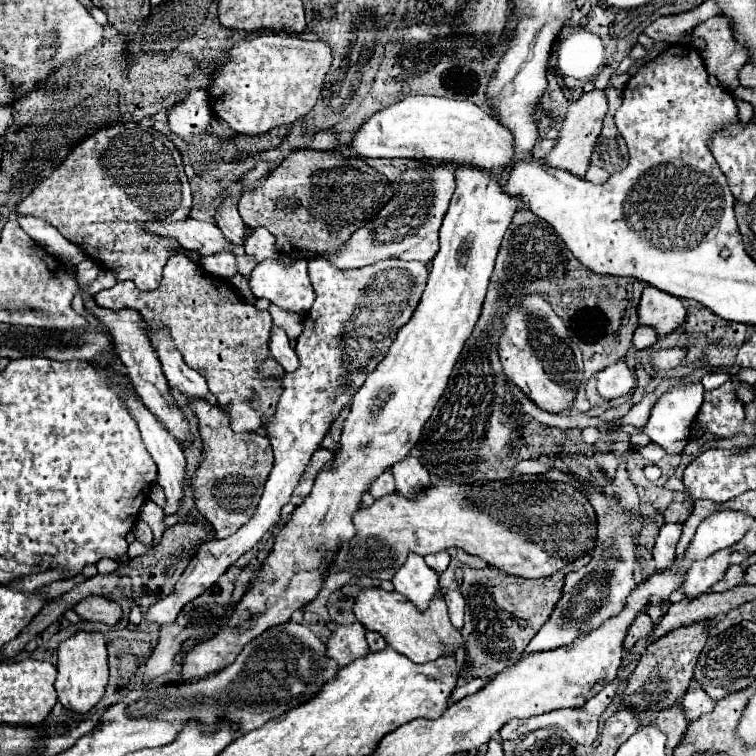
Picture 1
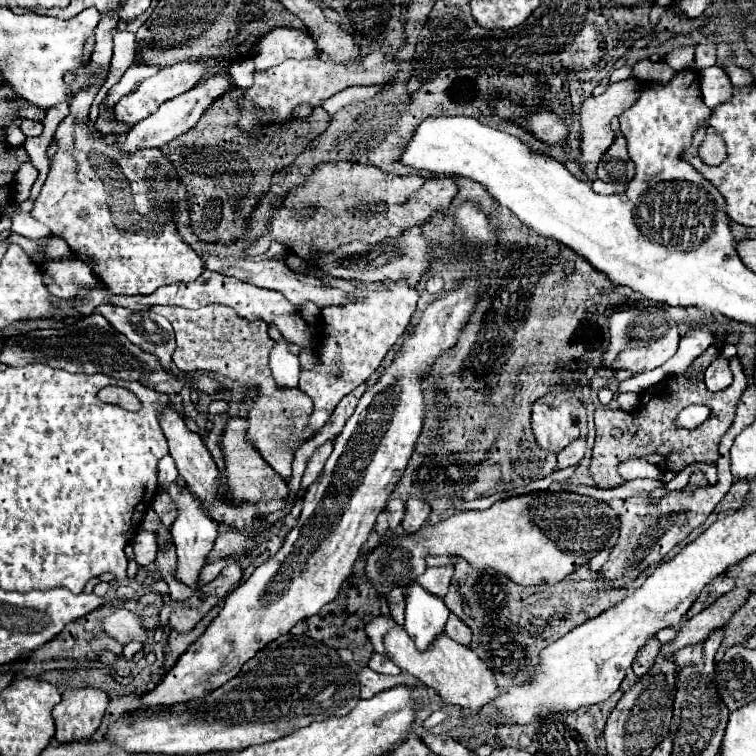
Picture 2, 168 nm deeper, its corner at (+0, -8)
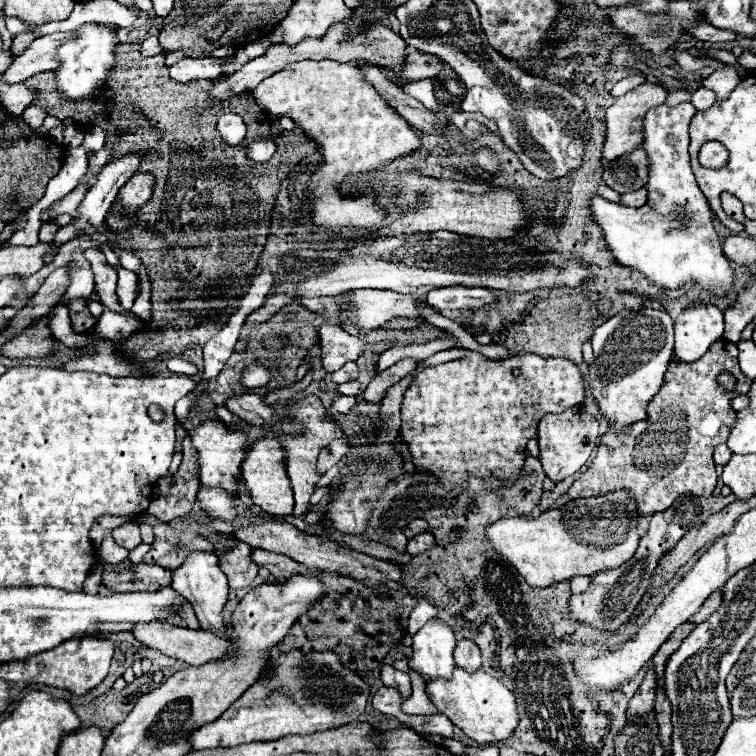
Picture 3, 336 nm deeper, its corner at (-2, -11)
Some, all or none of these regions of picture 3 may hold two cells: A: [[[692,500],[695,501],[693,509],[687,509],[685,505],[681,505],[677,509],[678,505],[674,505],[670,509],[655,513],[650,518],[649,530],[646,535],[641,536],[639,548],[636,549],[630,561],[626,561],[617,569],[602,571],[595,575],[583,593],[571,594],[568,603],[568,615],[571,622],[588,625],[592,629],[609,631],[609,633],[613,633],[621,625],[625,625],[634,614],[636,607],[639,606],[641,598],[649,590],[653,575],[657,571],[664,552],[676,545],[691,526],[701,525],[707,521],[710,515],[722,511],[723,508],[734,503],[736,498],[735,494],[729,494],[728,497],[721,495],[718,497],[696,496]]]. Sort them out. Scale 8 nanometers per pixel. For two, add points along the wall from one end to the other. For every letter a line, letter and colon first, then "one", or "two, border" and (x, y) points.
A: one

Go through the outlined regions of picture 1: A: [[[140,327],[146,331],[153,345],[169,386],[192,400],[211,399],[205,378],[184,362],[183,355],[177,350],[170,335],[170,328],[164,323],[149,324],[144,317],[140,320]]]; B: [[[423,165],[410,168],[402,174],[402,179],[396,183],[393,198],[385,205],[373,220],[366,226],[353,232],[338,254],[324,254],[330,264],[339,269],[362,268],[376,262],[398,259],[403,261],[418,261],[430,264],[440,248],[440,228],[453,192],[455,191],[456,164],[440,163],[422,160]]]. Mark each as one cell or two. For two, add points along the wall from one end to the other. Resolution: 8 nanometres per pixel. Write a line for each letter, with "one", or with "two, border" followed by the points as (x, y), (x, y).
A: one
B: one

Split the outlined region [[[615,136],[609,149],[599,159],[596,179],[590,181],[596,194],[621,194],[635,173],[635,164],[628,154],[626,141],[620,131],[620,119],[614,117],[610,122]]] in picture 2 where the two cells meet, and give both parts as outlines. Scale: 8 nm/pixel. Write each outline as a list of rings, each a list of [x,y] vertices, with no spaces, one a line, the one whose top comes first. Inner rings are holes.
[[[614,117],[610,122],[615,136],[609,149],[599,159],[596,178],[604,182],[623,183],[628,185],[635,173],[635,164],[628,154],[626,141],[620,131],[620,119]]]
[[[596,178],[590,181],[592,190],[596,194],[601,195],[613,195],[621,194],[626,189],[626,184],[623,183],[613,183],[613,182],[604,182],[600,178]]]

